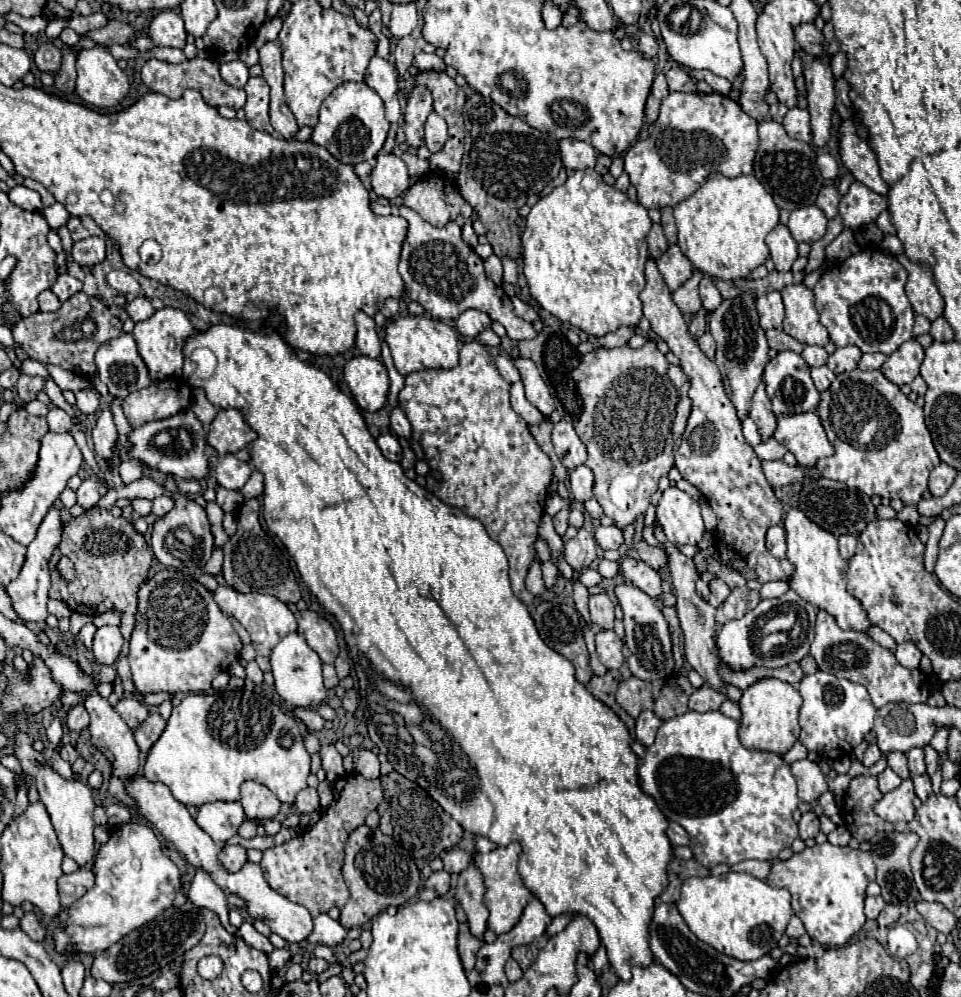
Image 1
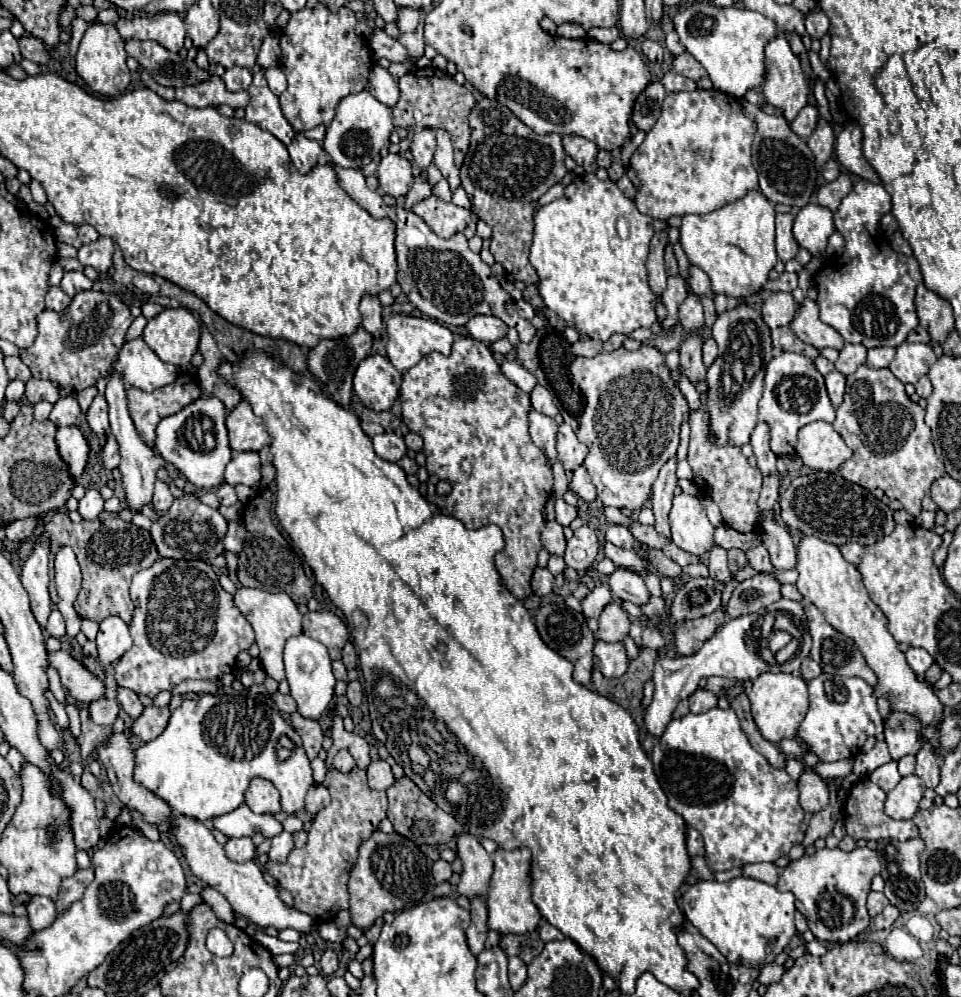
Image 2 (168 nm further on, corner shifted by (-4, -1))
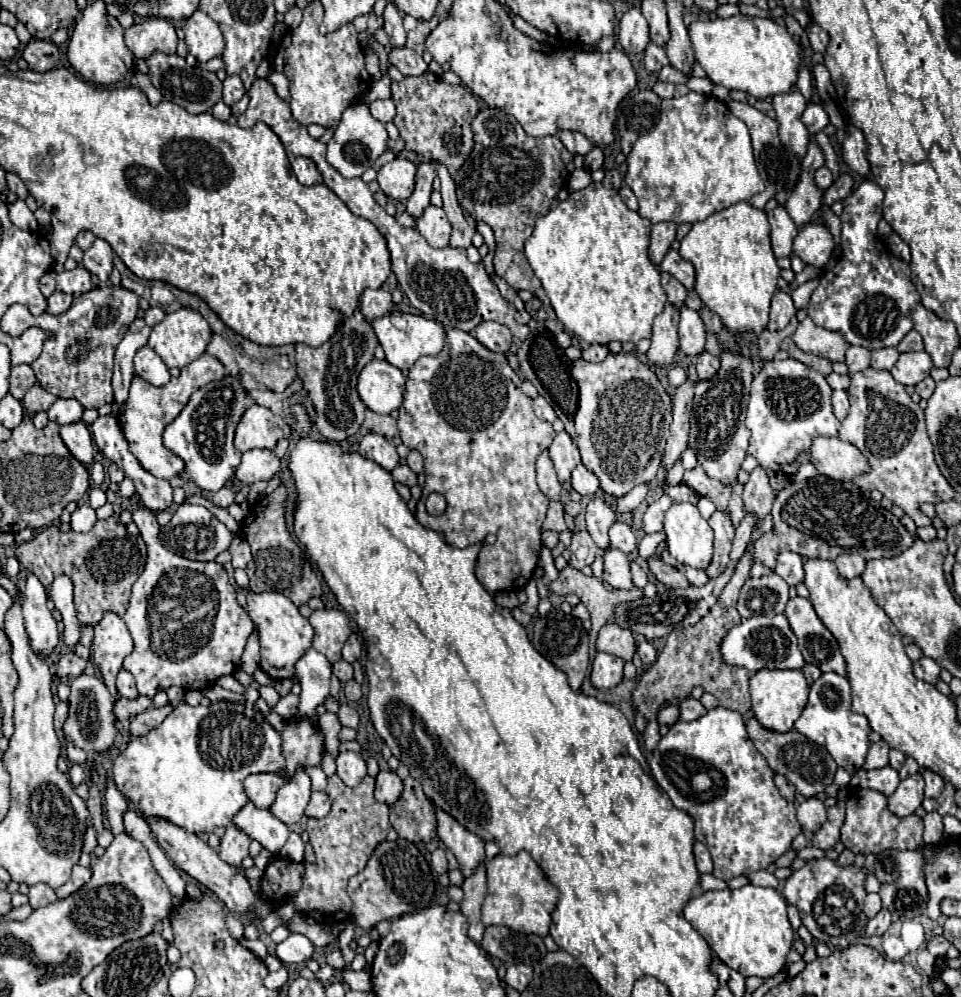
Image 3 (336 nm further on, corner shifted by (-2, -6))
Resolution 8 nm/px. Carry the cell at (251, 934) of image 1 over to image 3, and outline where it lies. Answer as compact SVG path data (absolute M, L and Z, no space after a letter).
M291 933L283 943L277 945L275 953L283 963L305 963L311 959L315 947L313 943L299 933Z

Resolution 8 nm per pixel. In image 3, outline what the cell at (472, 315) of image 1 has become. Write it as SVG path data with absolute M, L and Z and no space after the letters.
M483 321L481 325L475 327L473 337L489 351L495 351L495 353L507 353L513 343L509 329L497 321Z

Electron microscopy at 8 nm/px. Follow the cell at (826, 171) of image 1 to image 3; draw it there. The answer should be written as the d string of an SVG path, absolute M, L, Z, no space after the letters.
M821 167L817 173L815 173L815 183L819 189L827 189L831 183L833 183L833 175L827 167Z

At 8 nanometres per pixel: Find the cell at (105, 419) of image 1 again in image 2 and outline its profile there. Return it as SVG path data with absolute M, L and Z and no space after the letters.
M109 436L107 444L103 446L103 468L113 470L119 466L119 444L113 436Z

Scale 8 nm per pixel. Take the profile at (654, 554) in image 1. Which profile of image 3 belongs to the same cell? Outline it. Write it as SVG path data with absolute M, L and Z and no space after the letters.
M651 557L649 559L649 571L657 577L657 581L661 581L665 587L677 589L677 587L687 587L687 579L671 565L667 565L661 557Z

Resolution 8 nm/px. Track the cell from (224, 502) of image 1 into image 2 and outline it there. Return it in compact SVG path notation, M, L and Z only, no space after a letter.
M223 482L223 484L215 490L215 494L217 494L217 498L219 498L219 502L221 502L223 506L233 506L233 504L237 502L235 488L233 488L233 486L229 486L227 482Z

